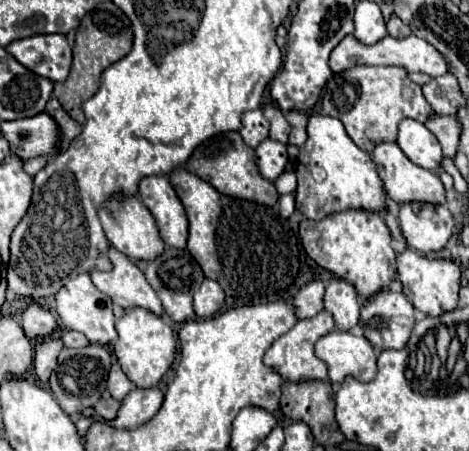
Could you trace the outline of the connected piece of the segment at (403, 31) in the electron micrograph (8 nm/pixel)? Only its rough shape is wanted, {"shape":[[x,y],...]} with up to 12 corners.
{"shape":[[391,17],[387,31],[393,37],[407,37],[411,29],[399,17]]}

